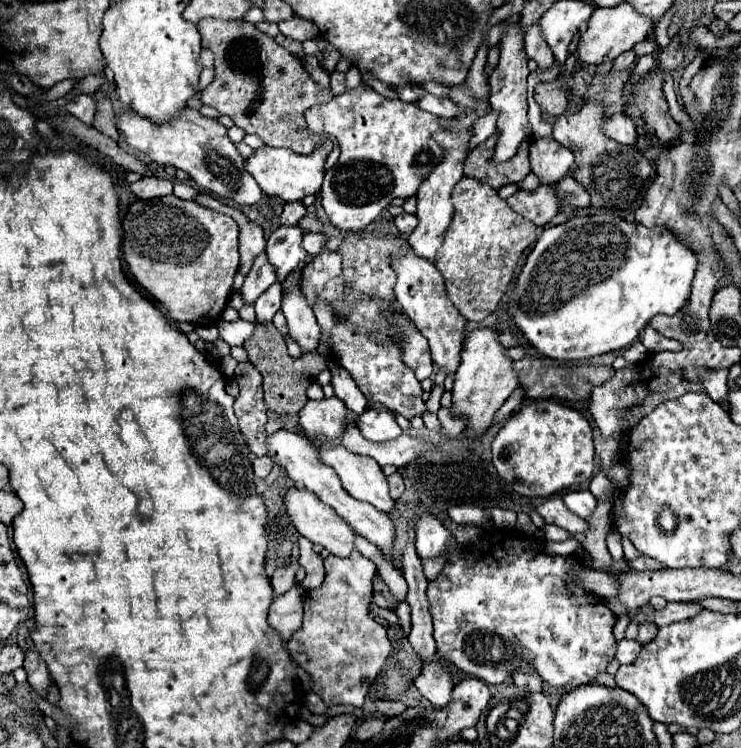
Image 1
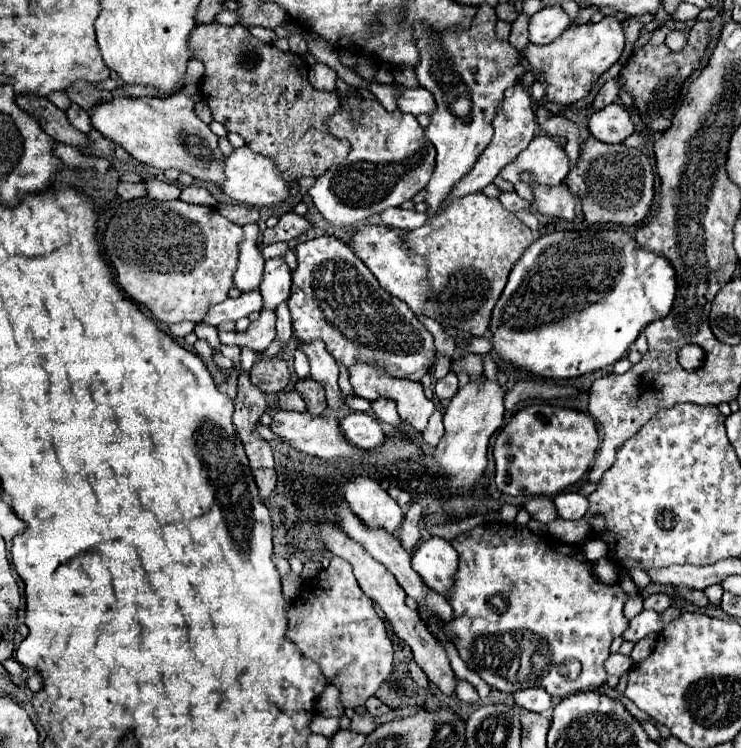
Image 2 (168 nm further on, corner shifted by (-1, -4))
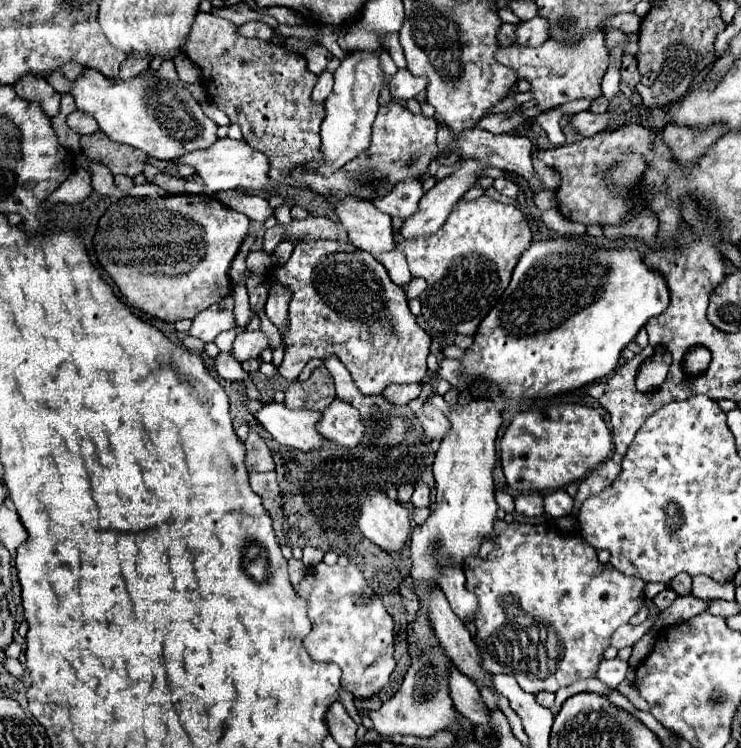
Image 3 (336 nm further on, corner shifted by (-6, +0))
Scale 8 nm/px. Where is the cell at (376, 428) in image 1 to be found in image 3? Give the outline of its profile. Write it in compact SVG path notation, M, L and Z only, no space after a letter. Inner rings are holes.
M335 398L335 402L323 410L323 418L317 424L317 430L339 446L355 448L363 438L361 414L351 404Z

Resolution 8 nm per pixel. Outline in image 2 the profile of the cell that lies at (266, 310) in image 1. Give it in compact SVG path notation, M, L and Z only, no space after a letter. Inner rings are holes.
M262 310L260 318L256 322L250 322L246 332L220 332L220 340L222 344L250 348L252 352L260 354L270 346L270 342L276 336L274 322L276 322L276 314L272 310Z

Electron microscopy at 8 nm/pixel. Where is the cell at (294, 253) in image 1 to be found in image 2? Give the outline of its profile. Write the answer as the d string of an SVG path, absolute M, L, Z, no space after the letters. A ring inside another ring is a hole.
M282 258L268 260L264 266L264 278L260 284L260 294L264 298L266 310L276 310L278 304L290 298L290 268Z

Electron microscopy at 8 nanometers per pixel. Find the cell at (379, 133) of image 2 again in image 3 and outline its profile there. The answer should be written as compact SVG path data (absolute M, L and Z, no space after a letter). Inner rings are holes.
M391 102L389 106L381 106L377 118L373 122L373 136L371 146L363 150L357 158L347 162L343 168L335 170L331 176L311 174L311 170L303 170L301 166L291 172L293 180L301 186L311 188L315 194L323 196L325 200L343 200L347 196L369 200L383 198L403 180L417 180L429 170L431 160L439 156L439 146L435 142L437 122L433 118L425 118L423 114L413 114L407 108Z

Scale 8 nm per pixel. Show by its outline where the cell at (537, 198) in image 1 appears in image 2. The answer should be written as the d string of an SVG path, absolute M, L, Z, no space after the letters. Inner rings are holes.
M502 192L498 196L498 200L504 204L506 210L510 212L518 212L518 210L530 210L530 204L526 200L522 200L516 192Z

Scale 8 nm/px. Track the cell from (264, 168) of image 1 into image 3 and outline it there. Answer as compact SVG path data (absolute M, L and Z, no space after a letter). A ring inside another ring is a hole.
M231 138L217 140L209 150L197 150L193 154L187 154L179 158L177 164L191 164L203 178L209 192L221 190L261 192L269 182L269 158L263 152L253 150L245 140L231 140Z

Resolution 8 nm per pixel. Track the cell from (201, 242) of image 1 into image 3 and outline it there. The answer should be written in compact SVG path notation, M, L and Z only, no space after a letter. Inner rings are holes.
M171 194L171 196L123 196L109 206L97 226L95 252L101 266L109 272L121 294L131 306L165 322L177 322L183 318L195 318L201 310L219 302L231 294L229 266L249 234L251 220L227 208L217 198L195 194Z

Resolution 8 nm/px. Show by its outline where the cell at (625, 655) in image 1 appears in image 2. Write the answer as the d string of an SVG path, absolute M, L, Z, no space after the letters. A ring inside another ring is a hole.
M610 654L610 658L604 662L604 668L608 674L614 674L614 676L622 676L624 672L628 672L632 668L632 662L628 656L622 656L622 654Z

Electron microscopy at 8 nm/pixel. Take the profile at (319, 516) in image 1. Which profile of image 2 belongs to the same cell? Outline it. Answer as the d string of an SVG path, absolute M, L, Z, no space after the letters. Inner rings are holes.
M320 526L320 528L318 528L318 534L320 534L318 538L326 544L326 548L328 548L332 554L344 558L346 562L350 562L350 564L354 566L354 576L356 576L360 588L382 608L386 620L392 624L392 628L394 628L394 632L398 634L398 638L402 638L402 640L412 648L414 660L416 660L418 666L426 672L428 680L430 680L442 694L454 696L454 694L456 694L456 682L458 682L458 678L456 678L456 674L454 674L454 670L452 670L452 666L450 666L450 660L448 660L448 656L446 656L446 650L444 650L444 646L432 636L432 632L428 630L428 626L420 620L418 612L416 612L416 610L410 610L410 608L404 604L406 594L404 594L404 590L398 586L398 582L394 582L394 576L392 576L378 560L374 560L370 554L366 554L366 552L362 550L362 546L358 546L358 542L354 542L354 540L352 540L346 532L342 532L340 528L336 528L336 526Z

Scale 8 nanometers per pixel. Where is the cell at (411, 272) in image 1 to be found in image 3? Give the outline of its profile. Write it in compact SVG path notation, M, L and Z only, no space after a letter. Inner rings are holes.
M345 198L335 206L335 212L349 232L349 242L373 256L397 250L391 228L391 216L379 212L371 202Z

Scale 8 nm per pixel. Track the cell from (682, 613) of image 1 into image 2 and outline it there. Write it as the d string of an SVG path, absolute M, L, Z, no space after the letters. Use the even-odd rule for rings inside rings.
M642 610L636 618L630 620L630 626L622 634L622 638L630 640L630 642L638 642L638 640L642 640L650 634L658 634L658 632L662 632L662 620L660 620L658 612Z

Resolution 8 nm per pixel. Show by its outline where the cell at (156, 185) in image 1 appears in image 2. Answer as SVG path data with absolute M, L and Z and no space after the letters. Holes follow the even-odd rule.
M120 182L116 190L118 190L118 194L122 196L122 200L134 200L134 198L142 198L142 196L146 196L146 188L144 188L142 182L138 182L138 184Z

